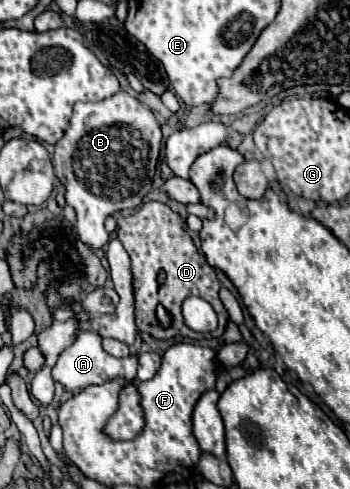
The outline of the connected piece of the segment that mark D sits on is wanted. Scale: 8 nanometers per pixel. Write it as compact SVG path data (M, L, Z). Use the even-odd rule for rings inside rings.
M147 201L137 211L117 219L117 239L123 243L125 251L131 259L133 273L133 291L135 291L135 321L137 327L155 339L173 339L173 337L189 337L193 339L193 331L185 325L181 305L187 297L197 295L207 299L219 317L219 327L213 331L213 337L221 337L227 325L227 311L219 301L219 279L215 271L207 265L205 257L197 251L193 239L181 225L181 217L173 213L165 203ZM159 271L165 273L165 281L159 283ZM161 285L161 299L159 299ZM155 305L165 305L173 313L173 325L169 329L161 329L155 319Z

